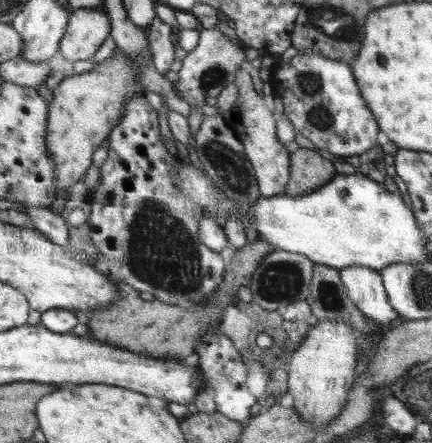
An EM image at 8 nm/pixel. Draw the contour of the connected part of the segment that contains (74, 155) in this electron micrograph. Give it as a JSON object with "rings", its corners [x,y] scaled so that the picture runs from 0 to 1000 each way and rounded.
{"rings":[[[269,108],[259,131],[225,142],[204,165],[148,176],[123,208],[111,339],[125,357],[139,422],[162,431],[160,424],[188,409],[215,370],[208,359],[215,341],[275,287],[296,228],[306,219],[338,219],[343,203],[333,203],[331,187],[324,187],[324,149],[315,149],[296,122]]]}

